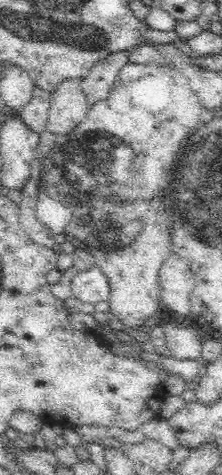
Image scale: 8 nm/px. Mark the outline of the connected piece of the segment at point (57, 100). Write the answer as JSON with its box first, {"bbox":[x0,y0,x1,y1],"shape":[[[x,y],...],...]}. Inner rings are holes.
{"bbox":[46,79,90,134],"shape":[[[66,79],[51,95],[46,130],[67,134],[86,120],[90,106],[78,80]]]}

